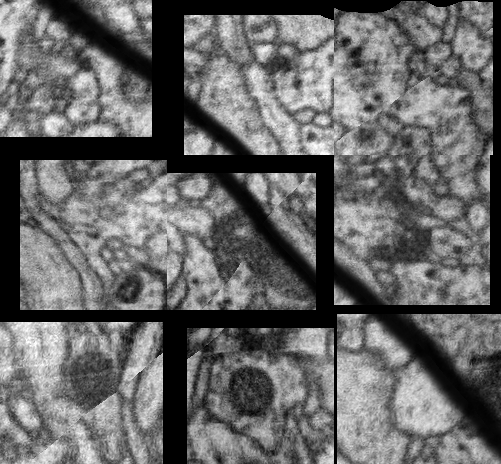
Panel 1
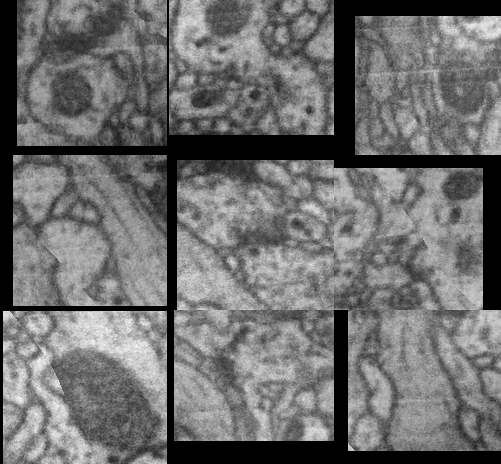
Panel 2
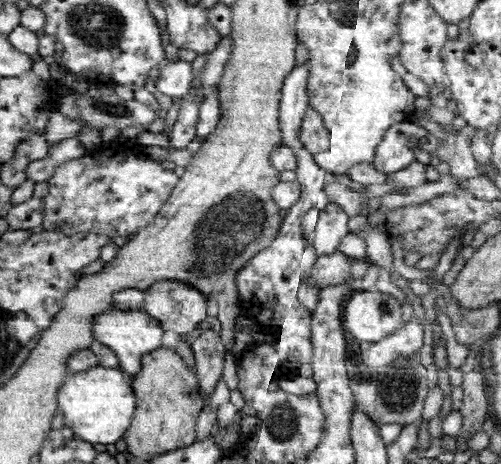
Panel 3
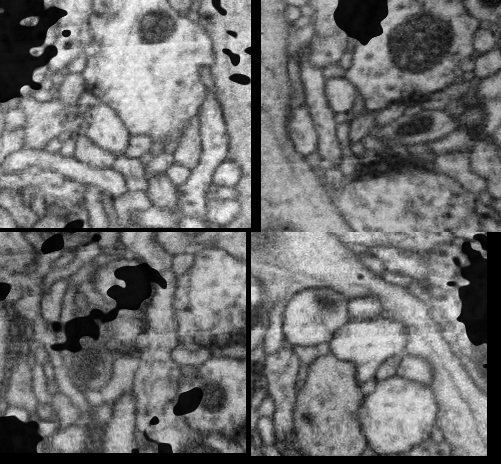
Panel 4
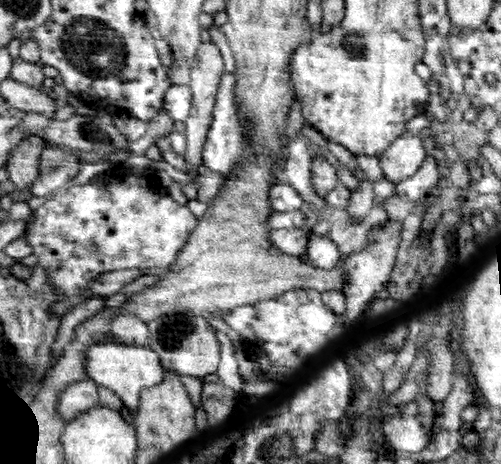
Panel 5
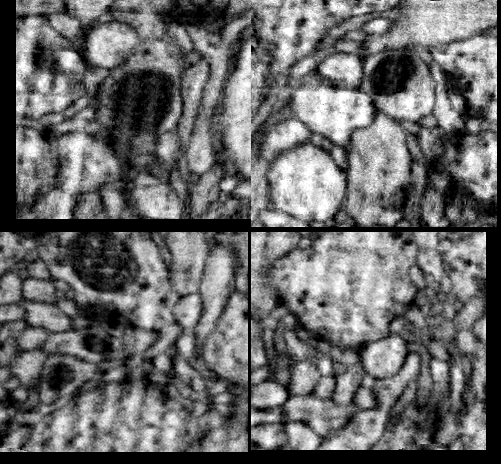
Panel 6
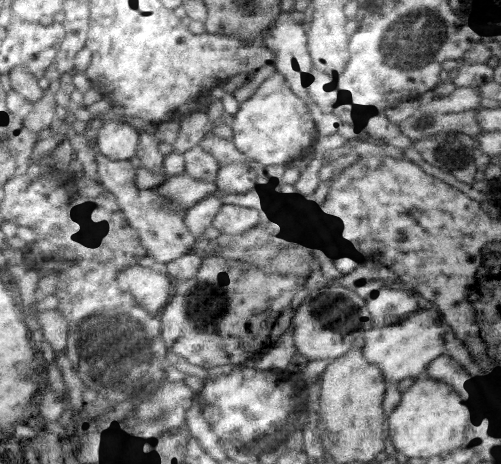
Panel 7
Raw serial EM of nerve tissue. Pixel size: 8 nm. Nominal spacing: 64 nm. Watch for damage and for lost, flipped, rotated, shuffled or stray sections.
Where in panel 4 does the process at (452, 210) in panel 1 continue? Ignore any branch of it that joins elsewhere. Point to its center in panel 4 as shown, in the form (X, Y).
(457, 165)

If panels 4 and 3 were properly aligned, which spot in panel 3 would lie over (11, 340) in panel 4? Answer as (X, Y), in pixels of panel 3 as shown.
(480, 371)

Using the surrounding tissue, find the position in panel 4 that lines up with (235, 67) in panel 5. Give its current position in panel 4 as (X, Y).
(281, 57)

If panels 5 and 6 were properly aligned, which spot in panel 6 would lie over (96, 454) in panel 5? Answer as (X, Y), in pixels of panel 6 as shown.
(308, 191)

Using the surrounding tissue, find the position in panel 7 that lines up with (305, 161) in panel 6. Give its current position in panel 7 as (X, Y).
(425, 399)

